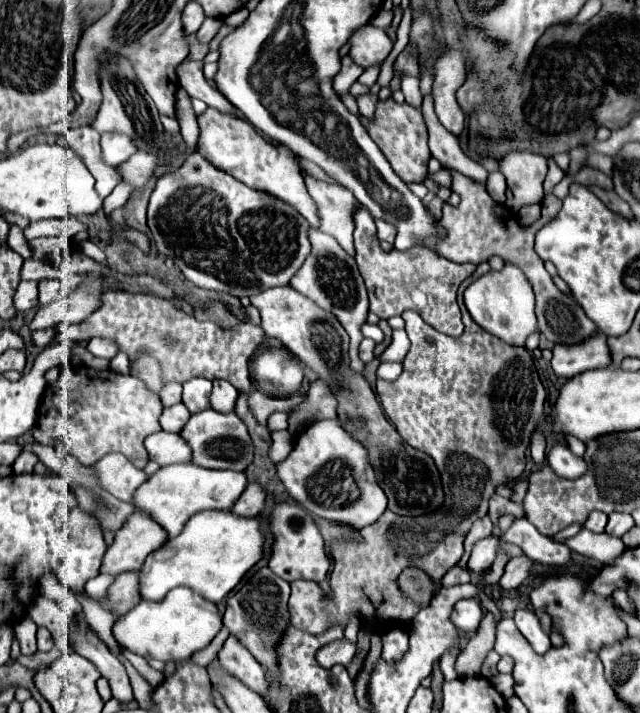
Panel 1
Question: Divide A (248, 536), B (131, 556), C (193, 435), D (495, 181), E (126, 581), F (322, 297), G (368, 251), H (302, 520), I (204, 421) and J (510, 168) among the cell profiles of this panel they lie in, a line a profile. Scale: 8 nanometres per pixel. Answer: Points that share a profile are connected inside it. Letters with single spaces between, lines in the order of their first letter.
A
B
C I
D
E
F
G
H
J

